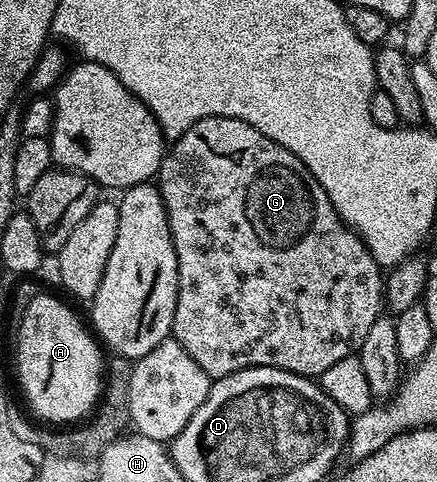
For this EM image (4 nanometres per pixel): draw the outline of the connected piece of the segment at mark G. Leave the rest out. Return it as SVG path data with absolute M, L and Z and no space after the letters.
M211 116L191 124L191 128L183 132L183 136L176 138L161 161L155 182L163 196L177 257L177 303L171 338L183 347L187 356L195 360L195 364L199 364L199 368L203 368L203 372L207 372L211 380L231 376L252 366L274 366L287 372L319 376L327 372L331 364L360 351L363 336L371 332L371 324L375 324L375 320L383 314L383 270L356 230L341 221L327 192L319 184L319 180L311 176L299 156L275 144L275 140L263 136L263 132L259 132L251 124L243 124L243 120Z

